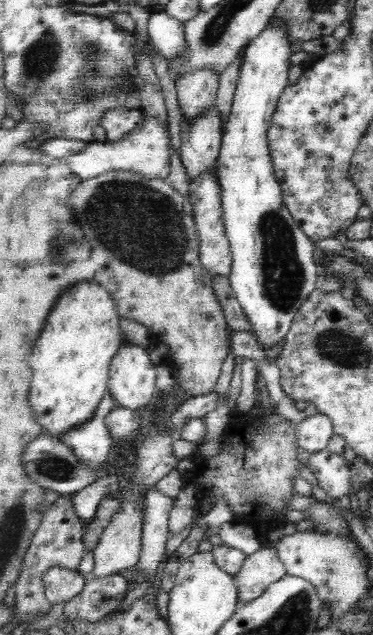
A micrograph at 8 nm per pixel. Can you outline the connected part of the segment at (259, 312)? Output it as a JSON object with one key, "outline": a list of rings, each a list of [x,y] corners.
{"outline":[[[271,16],[265,28],[246,46],[239,66],[231,114],[222,133],[216,160],[225,234],[229,241],[229,283],[248,317],[253,336],[264,350],[283,341],[292,328],[299,307],[316,289],[316,245],[299,228],[283,202],[282,188],[271,163],[267,128],[277,100],[288,86],[291,67],[288,31]]]}

